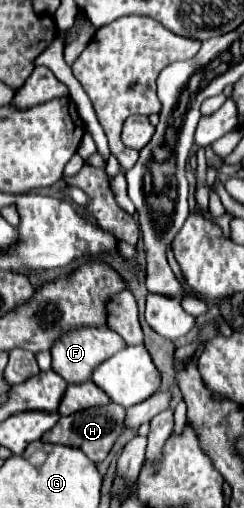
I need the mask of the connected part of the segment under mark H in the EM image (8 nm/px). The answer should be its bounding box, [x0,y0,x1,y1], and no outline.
[42,403,126,465]

